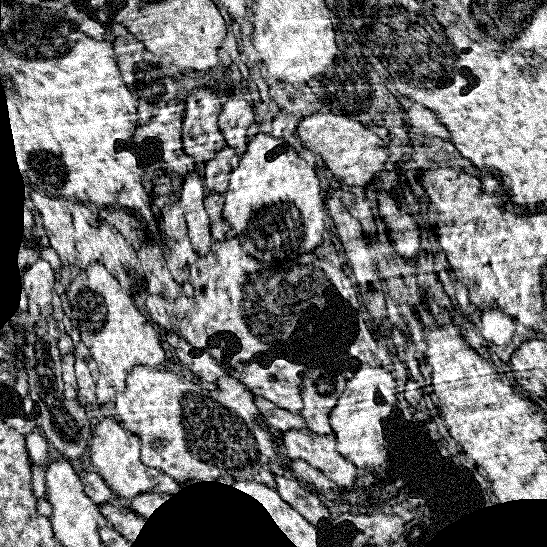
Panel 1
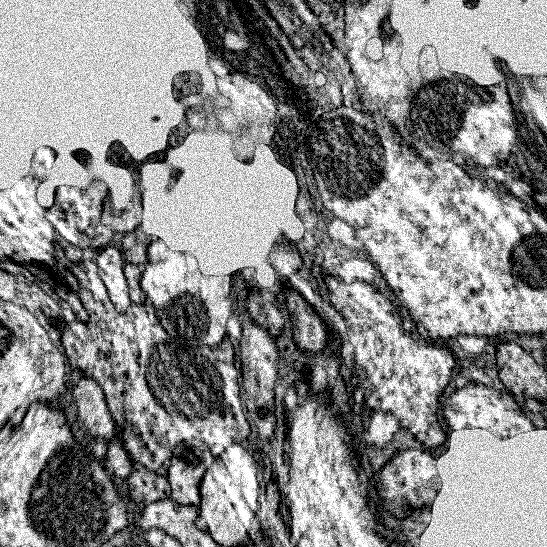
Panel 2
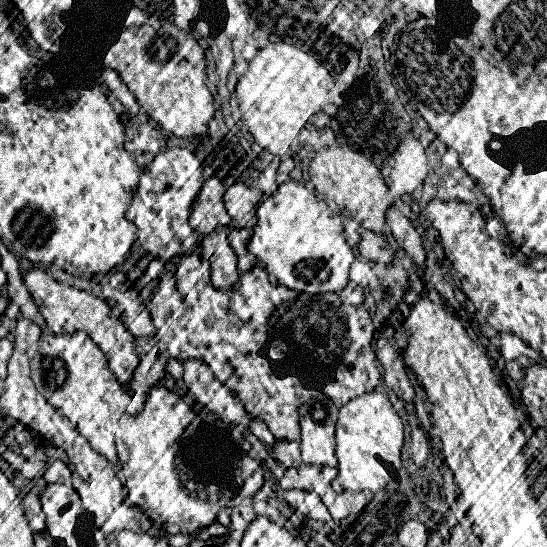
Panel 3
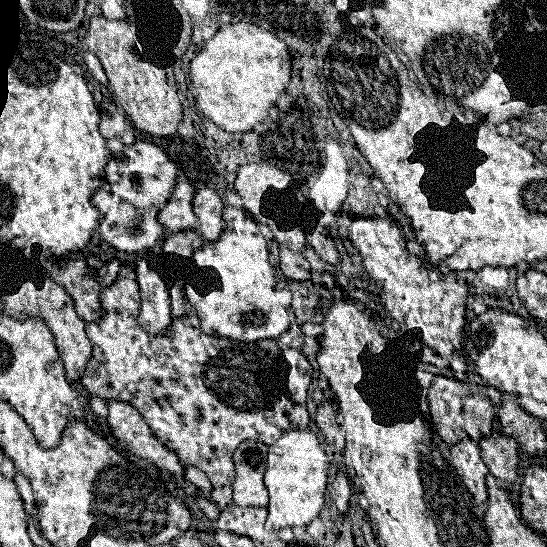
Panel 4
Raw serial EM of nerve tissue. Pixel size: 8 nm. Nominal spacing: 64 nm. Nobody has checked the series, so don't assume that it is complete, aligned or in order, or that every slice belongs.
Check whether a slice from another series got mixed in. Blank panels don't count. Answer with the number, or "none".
none

